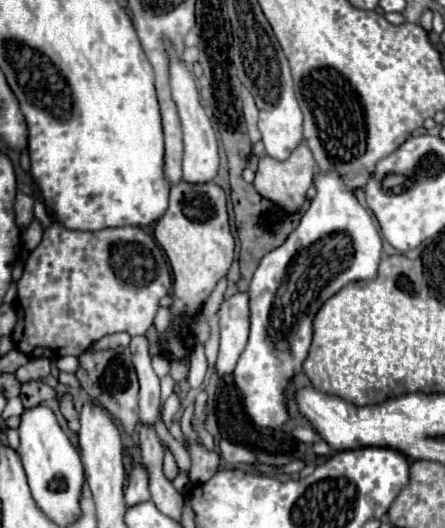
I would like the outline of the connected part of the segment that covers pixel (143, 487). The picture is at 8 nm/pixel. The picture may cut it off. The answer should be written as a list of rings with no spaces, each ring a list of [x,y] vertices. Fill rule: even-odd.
[[[133,464],[133,470],[129,472],[129,484],[125,490],[125,502],[127,502],[127,506],[135,506],[145,500],[149,500],[147,468],[145,468],[145,464]]]

